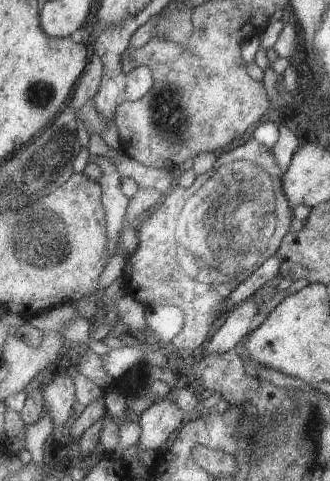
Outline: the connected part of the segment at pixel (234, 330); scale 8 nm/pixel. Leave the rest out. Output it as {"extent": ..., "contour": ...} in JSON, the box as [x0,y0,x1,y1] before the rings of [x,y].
{"extent":[202,299,256,355],"contour":[[[244,299],[228,315],[219,329],[202,347],[202,355],[209,353],[224,353],[237,347],[250,331],[250,319],[256,315],[256,303]]]}

